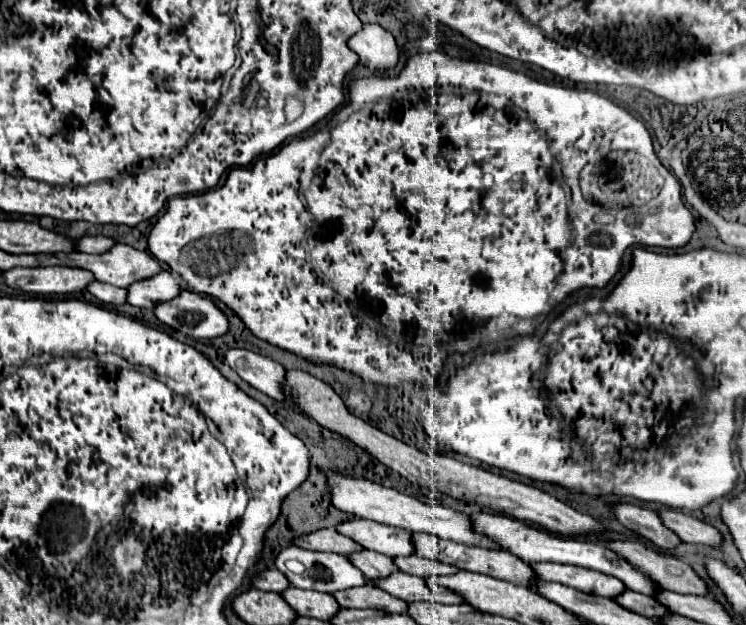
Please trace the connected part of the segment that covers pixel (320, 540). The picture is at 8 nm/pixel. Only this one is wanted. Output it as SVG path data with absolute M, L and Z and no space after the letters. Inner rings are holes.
M323 528L317 532L309 532L305 536L299 536L297 540L293 540L293 546L301 546L305 550L335 552L335 554L351 554L351 552L363 550L359 544L349 540L347 536L341 536L333 528Z

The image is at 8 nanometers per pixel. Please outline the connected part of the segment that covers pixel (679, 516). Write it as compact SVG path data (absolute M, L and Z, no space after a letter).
M669 508L669 510L659 510L657 516L683 542L707 544L707 546L713 546L713 548L719 548L721 546L721 534L713 526L697 520L691 514L685 514L681 510L671 510Z

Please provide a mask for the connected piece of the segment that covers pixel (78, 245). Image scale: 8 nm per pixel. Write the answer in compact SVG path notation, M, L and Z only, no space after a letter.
M83 236L79 240L73 240L73 246L77 252L85 252L85 254L99 254L99 252L107 252L115 242L111 238L105 236Z

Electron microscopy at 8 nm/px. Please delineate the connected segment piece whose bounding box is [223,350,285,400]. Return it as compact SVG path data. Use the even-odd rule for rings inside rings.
M227 350L223 352L223 362L227 362L253 388L275 400L285 400L285 368L281 364L249 350ZM237 360L243 360L245 368L239 368Z

